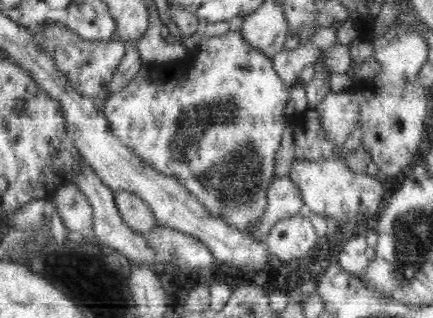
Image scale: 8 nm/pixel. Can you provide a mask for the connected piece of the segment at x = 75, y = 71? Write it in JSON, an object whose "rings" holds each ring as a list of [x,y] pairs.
{"rings":[[[40,22],[40,24],[28,26],[27,30],[33,34],[36,45],[50,55],[58,67],[58,72],[66,76],[70,86],[73,86],[78,94],[92,99],[102,110],[107,101],[106,92],[108,92],[110,80],[117,72],[118,66],[126,54],[126,44],[113,39],[108,42],[106,40],[94,40],[94,42],[85,40],[60,22]]]}

